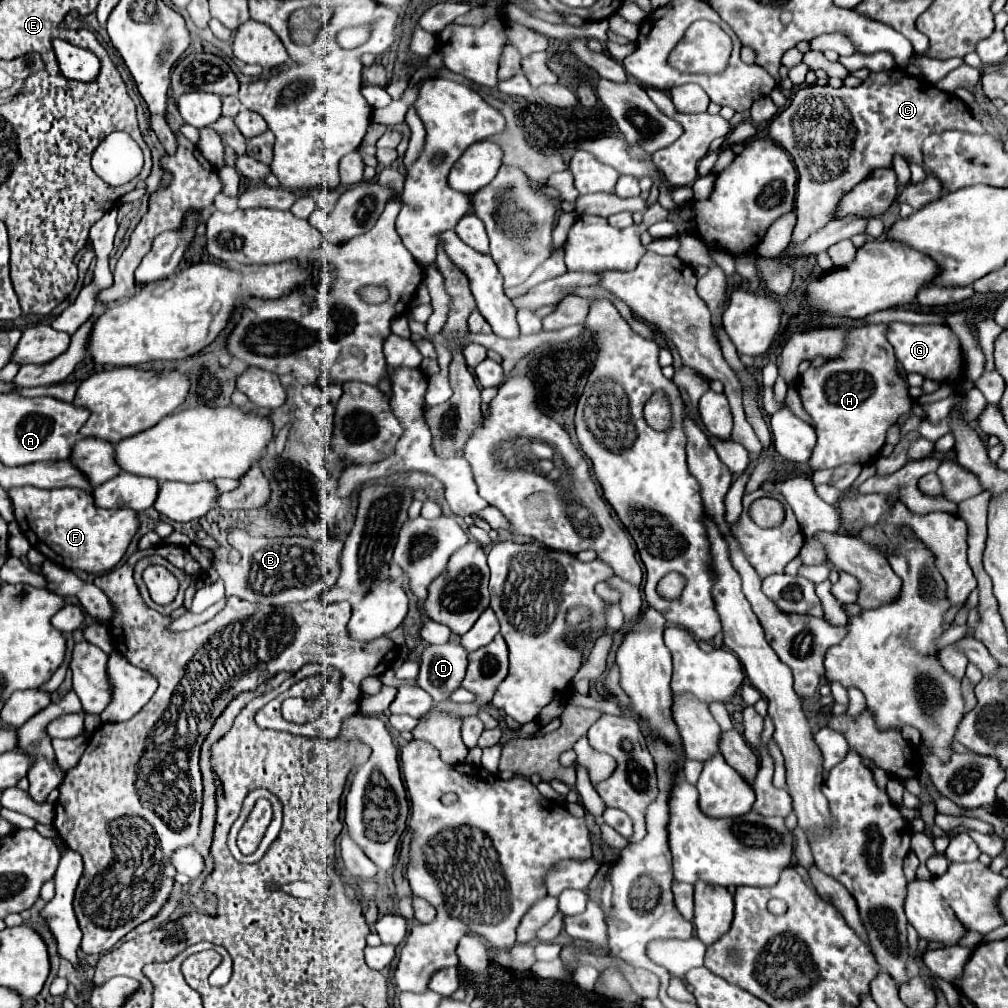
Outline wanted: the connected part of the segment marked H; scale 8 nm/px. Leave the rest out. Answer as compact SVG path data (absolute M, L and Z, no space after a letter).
M866 324L850 330L848 348L840 360L828 360L824 366L808 368L800 376L798 392L818 434L810 458L812 470L874 462L884 446L886 430L910 412L913 399L896 370L896 356L886 330L886 324Z

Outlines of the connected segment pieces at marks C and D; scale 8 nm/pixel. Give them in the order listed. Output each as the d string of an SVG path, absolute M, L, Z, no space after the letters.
M892 68L874 72L856 88L832 86L802 86L794 92L790 104L772 118L768 134L794 160L798 170L796 194L796 226L788 248L778 258L754 258L760 276L768 290L784 296L794 280L790 252L806 240L806 236L824 228L836 212L844 192L850 192L876 168L890 168L892 156L898 152L904 158L922 166L922 140L944 130L962 130L980 134L984 126L976 122L968 106L952 94L938 90L926 78L912 76L906 70Z
M460 644L426 646L420 660L418 686L426 690L434 702L448 700L450 694L460 688L466 674L466 650Z

